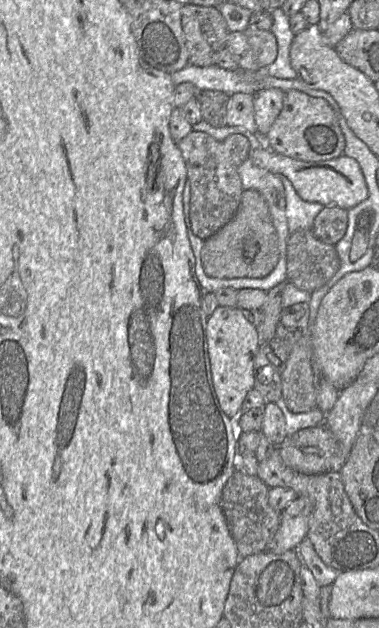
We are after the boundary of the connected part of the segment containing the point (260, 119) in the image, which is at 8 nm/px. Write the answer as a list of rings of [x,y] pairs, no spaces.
[[[278,88],[258,91],[254,97],[254,120],[256,133],[262,138],[268,133],[283,106],[285,92]]]

